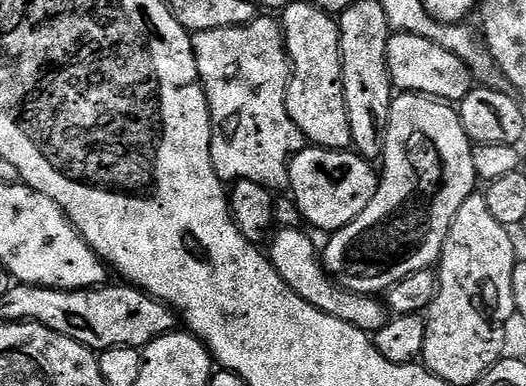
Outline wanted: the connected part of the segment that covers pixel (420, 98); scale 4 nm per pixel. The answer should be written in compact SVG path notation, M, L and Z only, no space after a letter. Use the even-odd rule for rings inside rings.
M399 93L392 98L391 108L389 109L389 125L387 126L387 134L383 136L383 154L381 156L381 164L383 163L383 171L381 167L381 182L377 193L373 197L373 201L369 201L369 205L365 205L365 213L361 213L361 217L357 217L349 225L345 225L340 231L334 232L330 236L331 239L321 251L323 268L327 274L337 277L338 282L342 286L347 287L353 293L361 293L372 297L382 296L391 290L393 285L397 285L397 281L405 281L405 277L409 277L418 271L426 271L434 268L439 262L439 255L443 251L445 245L445 237L449 233L449 229L453 225L453 217L457 217L457 209L461 209L461 205L465 205L465 201L470 195L476 194L477 176L473 167L473 144L471 139L465 133L465 129L459 120L458 110L452 104L445 103L441 99L431 99L428 95L413 95L410 93Z

